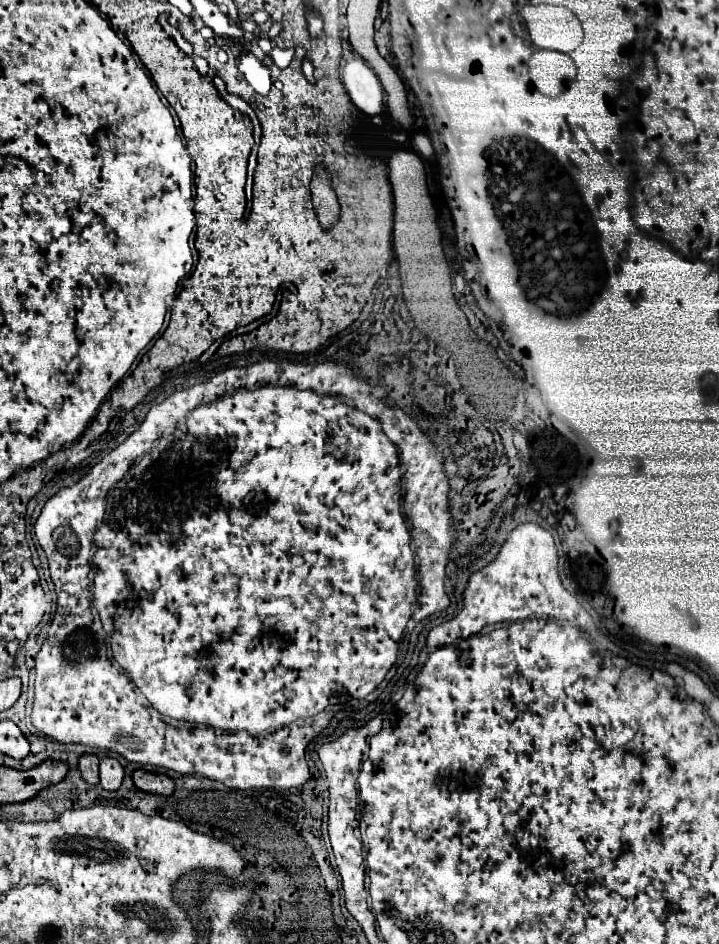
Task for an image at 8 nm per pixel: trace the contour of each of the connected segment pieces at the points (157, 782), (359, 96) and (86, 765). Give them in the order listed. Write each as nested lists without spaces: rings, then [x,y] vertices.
[[[135,770],[133,782],[139,790],[151,792],[151,794],[161,794],[161,796],[171,796],[173,790],[175,790],[175,784],[169,776],[153,774],[153,772],[147,772],[147,770]]]
[[[361,56],[345,62],[341,68],[341,82],[351,102],[361,112],[375,116],[383,110],[383,86],[375,76],[375,70]]]
[[[83,754],[79,758],[79,770],[87,784],[99,784],[99,758],[95,754]]]

